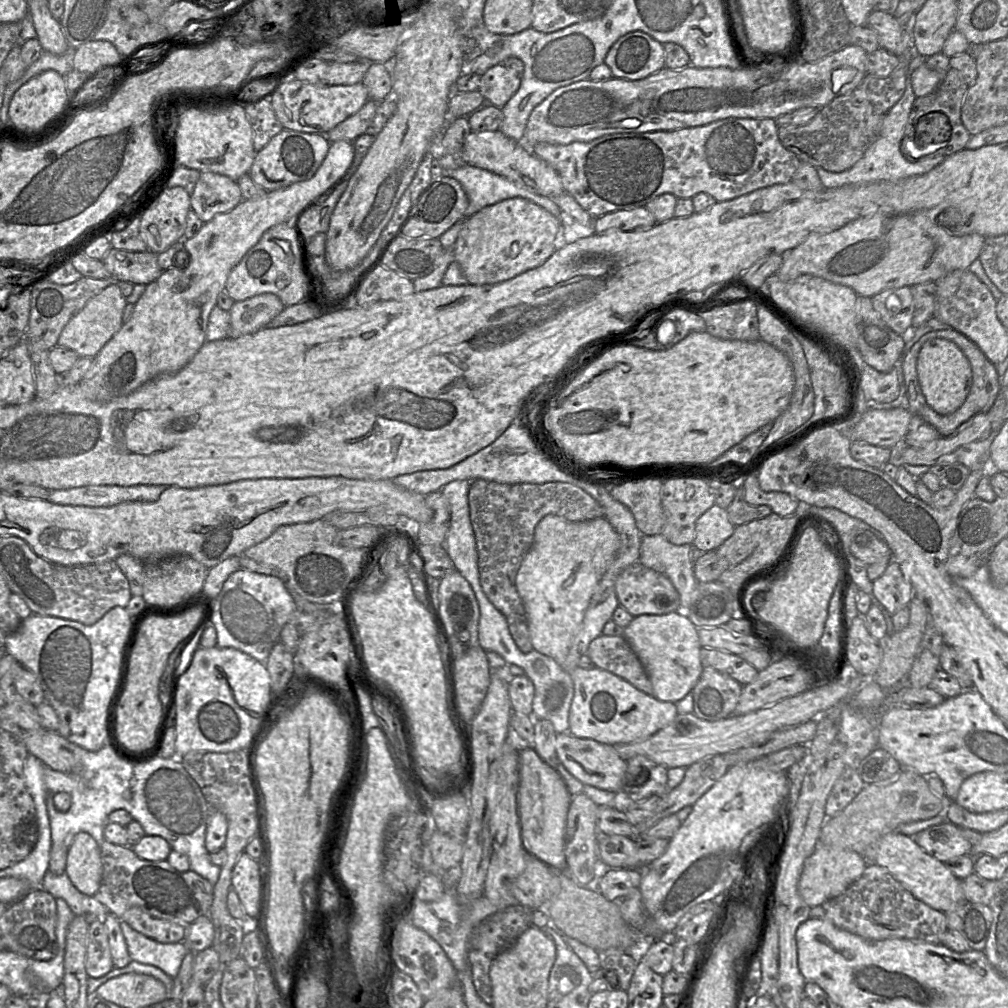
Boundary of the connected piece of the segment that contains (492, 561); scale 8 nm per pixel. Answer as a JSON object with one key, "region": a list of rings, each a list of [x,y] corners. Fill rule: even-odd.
{"region":[[[477,479],[471,482],[468,502],[470,520],[476,539],[479,579],[482,590],[489,601],[505,616],[510,634],[517,647],[524,654],[528,654],[534,649],[529,635],[525,608],[516,589],[516,575],[524,556],[533,543],[534,530],[537,524],[547,515],[560,516],[572,522],[592,520],[604,517],[603,508],[581,488],[563,482],[503,484]]]}

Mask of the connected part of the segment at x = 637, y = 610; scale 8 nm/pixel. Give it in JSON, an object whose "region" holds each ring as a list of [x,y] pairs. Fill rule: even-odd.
{"region":[[[639,561],[619,574],[615,591],[620,606],[634,617],[668,614],[680,608],[680,596],[672,582]]]}

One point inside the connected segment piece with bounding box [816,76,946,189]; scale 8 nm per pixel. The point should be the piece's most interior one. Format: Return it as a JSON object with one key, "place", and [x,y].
{"place":[885,160]}

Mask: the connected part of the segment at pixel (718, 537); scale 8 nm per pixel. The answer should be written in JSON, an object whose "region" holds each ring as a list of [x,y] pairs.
{"region":[[[714,504],[696,521],[693,545],[703,552],[716,550],[734,529],[726,509]]]}

